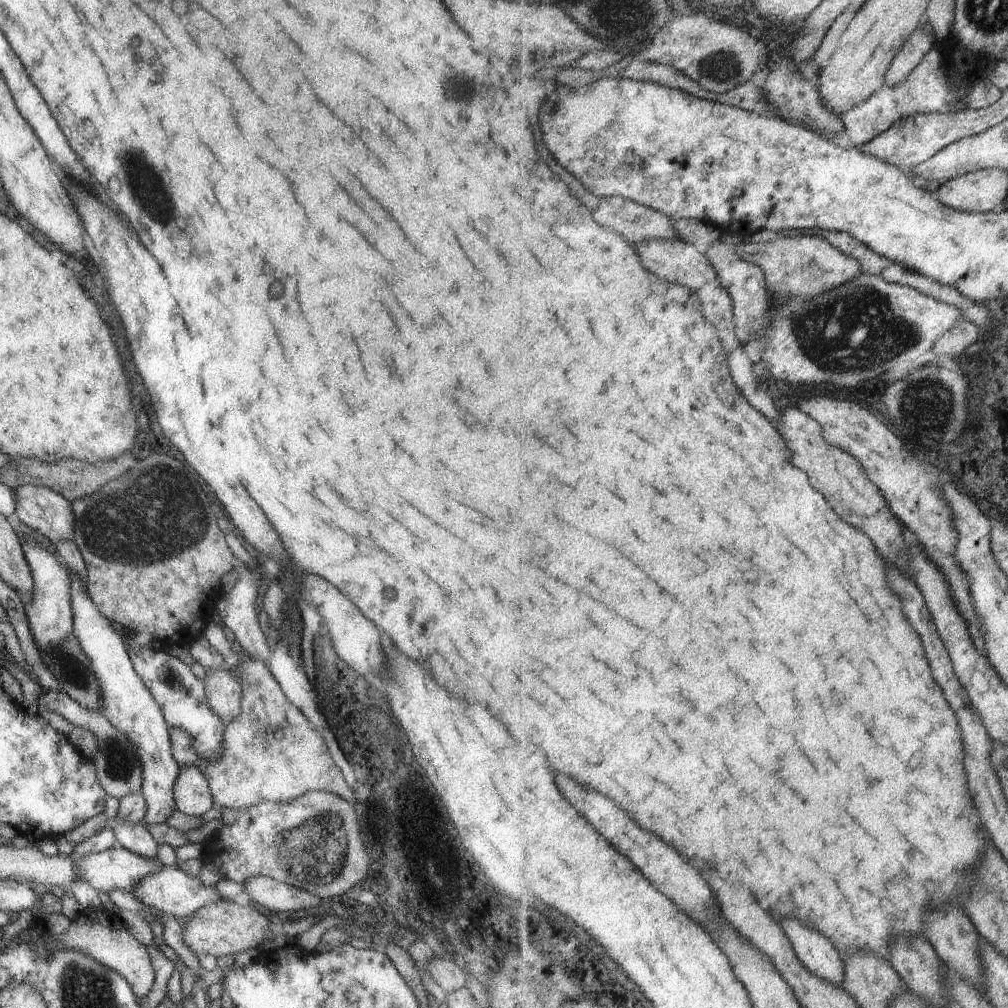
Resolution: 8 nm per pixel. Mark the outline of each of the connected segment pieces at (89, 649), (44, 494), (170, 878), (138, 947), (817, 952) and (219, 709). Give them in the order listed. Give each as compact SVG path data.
M71 574L70 576L69 594L72 610L72 635L78 642L82 653L85 654L86 660L90 665L90 670L97 679L97 688L100 689L100 701L98 702L97 711L116 729L125 733L125 736L132 742L138 754L138 760L142 768L142 785L140 792L146 802L146 813L143 824L161 824L176 808L172 788L175 778L177 778L179 766L170 751L170 729L166 725L161 711L158 709L157 703L153 700L151 693L145 688L145 685L133 670L132 662L128 657L122 636L113 630L111 621L107 617L104 617L99 612L97 606L93 604L86 590L86 585L84 585L84 582L77 575Z
M21 485L13 494L14 512L24 525L53 544L61 539L72 540L74 514L63 496L39 485Z
M177 865L172 867L161 867L151 874L146 874L140 878L135 886L129 890L133 896L143 902L145 906L154 908L163 914L171 914L176 920L182 921L189 918L197 909L204 907L206 904L221 899L218 895L215 885L207 885L197 877L190 877L185 874Z
M97 910L95 920L91 920L87 914L79 912L77 918L70 921L69 928L63 935L50 935L38 923L21 931L17 937L29 931L33 931L38 936L36 945L38 952L47 951L53 954L57 949L77 949L84 955L89 955L94 961L100 962L101 965L118 972L129 983L135 994L147 994L152 987L154 970L150 963L150 956L145 951L146 946L137 942L113 915L105 916L105 912Z
M791 918L782 920L779 926L790 938L797 958L814 975L843 988L846 966L843 956L828 938Z
M229 669L206 670L202 680L208 707L225 726L240 715L242 688Z

